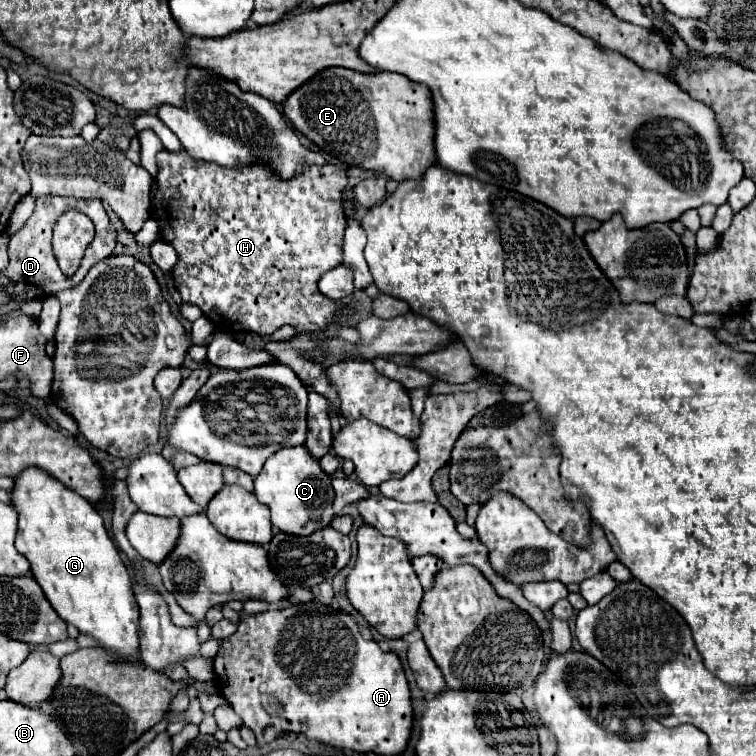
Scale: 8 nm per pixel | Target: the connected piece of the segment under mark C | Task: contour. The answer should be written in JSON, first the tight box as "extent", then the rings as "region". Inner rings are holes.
{"extent":[254,446,334,534],"region":[[[290,446],[272,454],[264,464],[264,470],[254,478],[254,494],[270,508],[274,528],[286,534],[312,534],[314,530],[328,526],[334,516],[334,488],[330,476],[320,470],[318,460],[306,450],[306,446]]]}

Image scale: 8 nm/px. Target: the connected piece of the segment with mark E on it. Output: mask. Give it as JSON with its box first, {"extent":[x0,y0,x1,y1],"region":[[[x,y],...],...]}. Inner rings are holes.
{"extent":[282,68,434,180],"region":[[[326,68],[296,88],[284,102],[282,110],[286,120],[304,138],[316,144],[320,150],[332,154],[346,166],[358,166],[384,174],[394,180],[420,178],[434,158],[434,134],[432,134],[432,100],[430,90],[394,72],[354,72],[348,68]]]}

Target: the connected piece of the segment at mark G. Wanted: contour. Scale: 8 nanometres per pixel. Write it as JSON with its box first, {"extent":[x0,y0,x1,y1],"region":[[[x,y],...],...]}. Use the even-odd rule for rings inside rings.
{"extent":[12,468,138,664],"region":[[[38,468],[24,470],[12,488],[12,504],[18,512],[18,536],[16,550],[26,556],[30,562],[32,576],[40,582],[46,598],[52,602],[52,608],[64,618],[66,624],[72,624],[80,634],[90,634],[96,642],[116,660],[136,662],[138,664],[138,604],[132,594],[132,580],[128,568],[124,566],[114,542],[110,540],[100,514],[92,508],[88,500],[76,496],[58,480],[52,480],[46,472]]]}

